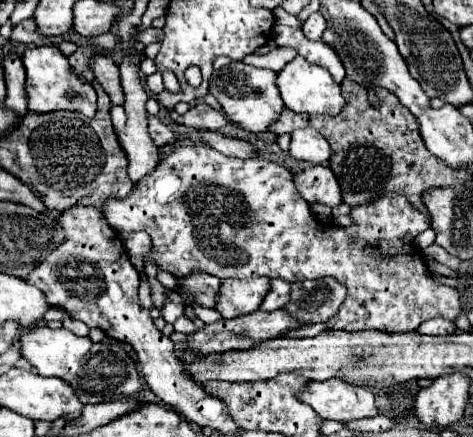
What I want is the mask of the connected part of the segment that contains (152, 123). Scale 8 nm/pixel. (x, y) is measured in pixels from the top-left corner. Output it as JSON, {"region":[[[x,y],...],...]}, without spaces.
{"region":[[[149,116],[149,136],[155,142],[155,146],[173,144],[177,140],[177,134],[173,130],[169,130],[165,124],[161,124],[161,120],[157,116]]]}

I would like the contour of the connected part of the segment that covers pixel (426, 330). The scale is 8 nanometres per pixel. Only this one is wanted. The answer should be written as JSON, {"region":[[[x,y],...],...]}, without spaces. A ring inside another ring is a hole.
{"region":[[[431,318],[427,322],[423,322],[419,328],[417,328],[419,334],[455,334],[457,328],[455,328],[455,322],[447,320],[447,318]]]}

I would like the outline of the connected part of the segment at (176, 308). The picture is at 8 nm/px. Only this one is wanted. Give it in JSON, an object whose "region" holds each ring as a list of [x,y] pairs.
{"region":[[[165,292],[165,304],[161,308],[161,316],[167,324],[173,324],[179,316],[183,316],[183,302],[179,302],[179,296],[175,292]]]}

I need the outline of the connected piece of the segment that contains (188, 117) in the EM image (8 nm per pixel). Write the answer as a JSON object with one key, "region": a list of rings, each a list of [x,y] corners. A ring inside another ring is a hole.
{"region":[[[199,104],[195,108],[189,108],[183,116],[173,112],[171,118],[177,124],[185,124],[197,130],[221,130],[227,124],[227,118],[215,108],[211,108],[209,104]]]}

